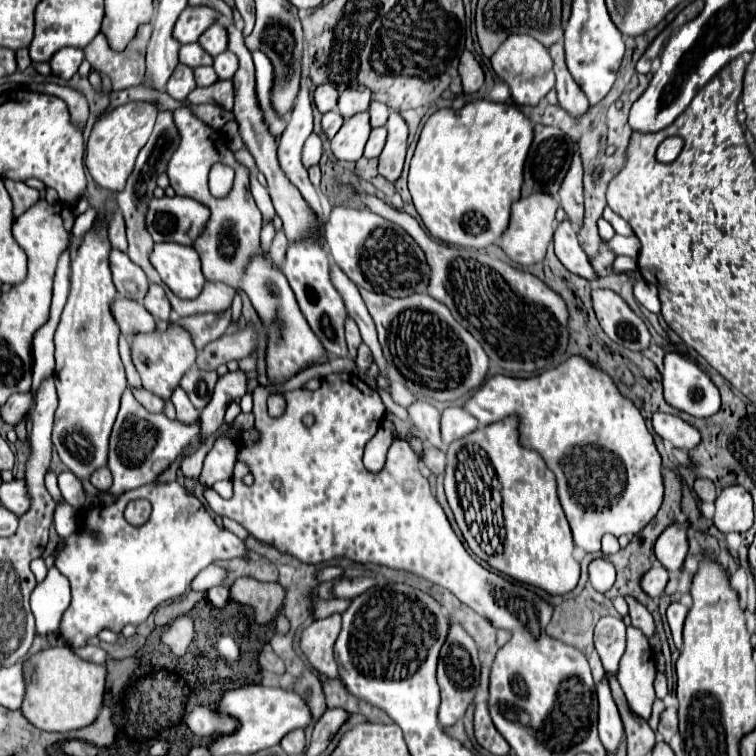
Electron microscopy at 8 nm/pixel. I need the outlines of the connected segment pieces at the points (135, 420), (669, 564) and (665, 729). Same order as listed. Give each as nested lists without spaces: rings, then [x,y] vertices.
[[[130,388],[122,394],[120,412],[110,436],[110,456],[108,468],[114,476],[114,484],[110,488],[112,494],[124,494],[126,490],[140,488],[144,484],[152,484],[180,454],[180,450],[198,434],[198,422],[186,426],[178,420],[170,420],[164,414],[150,414],[138,404]]]
[[[674,522],[670,524],[656,542],[656,558],[662,562],[666,570],[680,570],[684,564],[684,558],[688,554],[688,536],[686,530],[690,528],[690,522]]]
[[[668,706],[660,714],[660,724],[658,724],[658,734],[670,742],[670,738],[678,732],[678,716],[676,716],[676,706]]]

